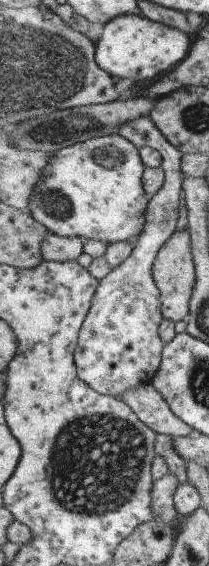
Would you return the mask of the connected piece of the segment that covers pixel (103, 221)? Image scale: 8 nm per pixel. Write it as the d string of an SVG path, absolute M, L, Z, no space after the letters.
M112 134L73 144L50 154L48 164L29 200L29 211L52 233L63 237L96 239L110 243L140 236L146 224L150 196L144 188L146 165L141 149L124 135Z

